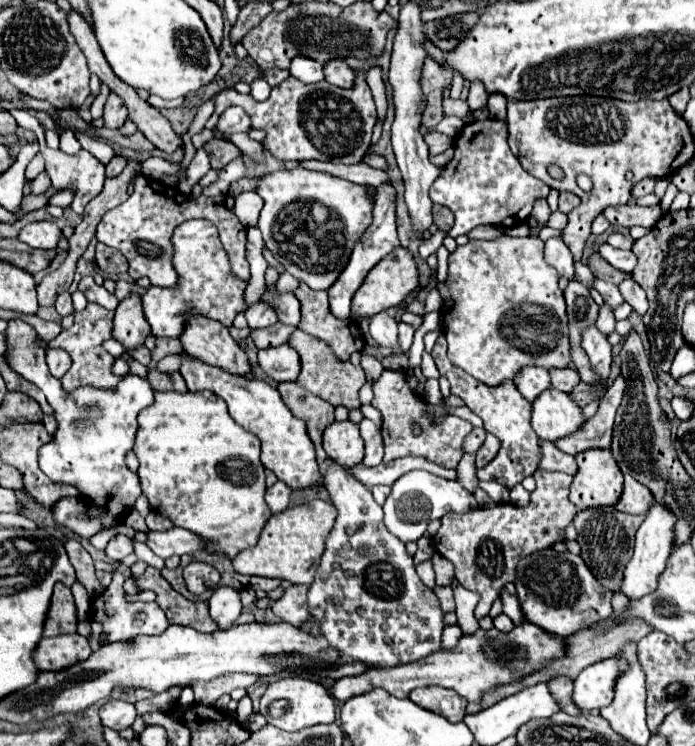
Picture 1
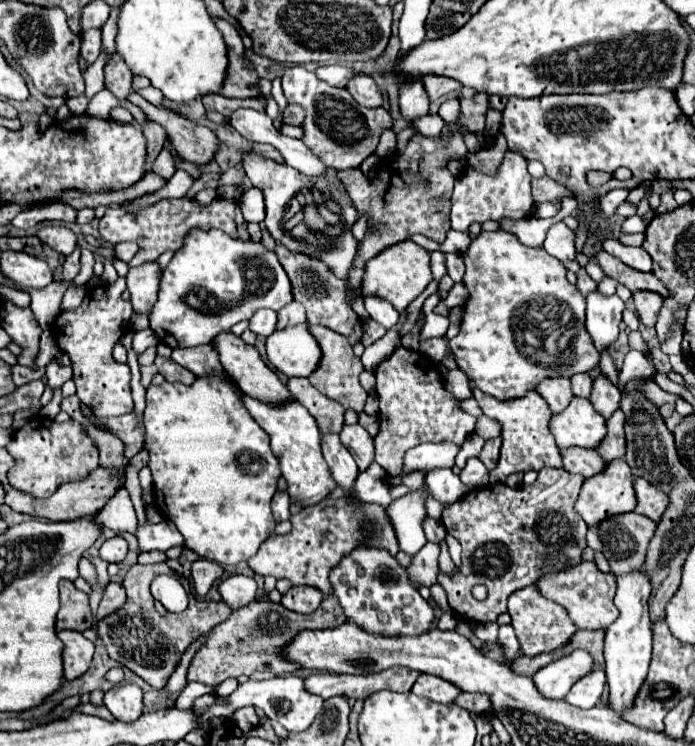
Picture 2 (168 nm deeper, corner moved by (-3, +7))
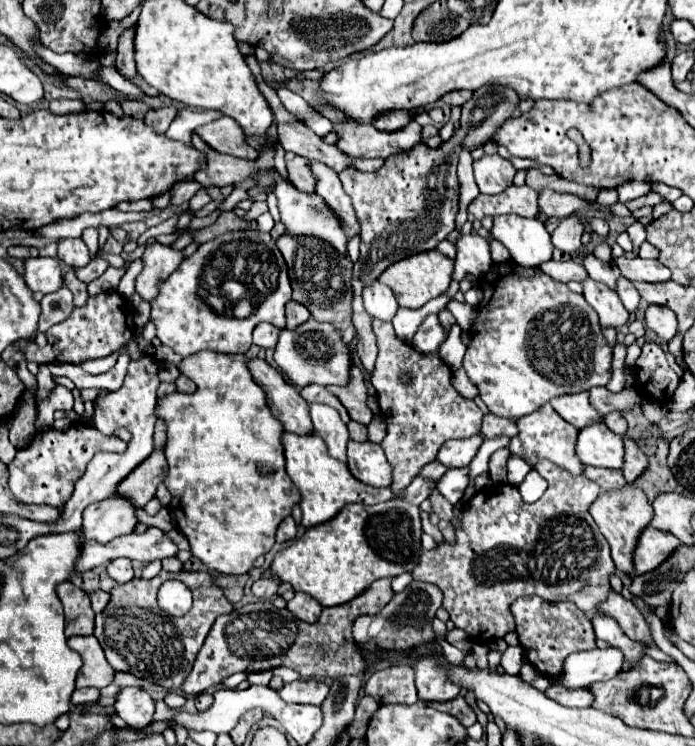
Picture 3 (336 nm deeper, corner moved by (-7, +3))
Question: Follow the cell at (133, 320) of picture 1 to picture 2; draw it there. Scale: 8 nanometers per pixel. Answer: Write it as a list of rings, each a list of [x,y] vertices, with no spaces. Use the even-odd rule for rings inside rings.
[[[149,261],[127,273],[127,289],[131,291],[131,305],[139,313],[149,313],[157,301],[157,289],[161,281],[161,267],[157,261]]]

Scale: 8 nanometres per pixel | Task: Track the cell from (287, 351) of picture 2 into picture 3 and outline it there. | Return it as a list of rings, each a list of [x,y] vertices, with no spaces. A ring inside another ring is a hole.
[[[305,321],[303,325],[299,325],[293,331],[283,329],[279,335],[279,343],[275,347],[275,363],[279,365],[279,369],[289,377],[289,381],[297,387],[305,387],[311,383],[319,383],[319,385],[345,385],[349,379],[349,349],[345,349],[345,343],[341,341],[339,333],[325,323],[319,321]],[[323,343],[325,347],[331,349],[331,353],[321,353],[319,345]]]

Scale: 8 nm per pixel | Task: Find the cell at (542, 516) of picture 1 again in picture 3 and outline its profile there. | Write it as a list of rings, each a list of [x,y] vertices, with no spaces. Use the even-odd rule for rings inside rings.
[[[539,461],[537,473],[549,483],[539,501],[525,503],[519,489],[509,483],[475,493],[463,509],[457,543],[445,543],[439,549],[421,553],[419,563],[413,569],[413,579],[433,583],[443,591],[443,607],[451,615],[451,621],[475,641],[489,643],[509,631],[515,631],[509,607],[523,595],[539,595],[547,601],[571,601],[585,613],[591,613],[597,601],[605,599],[605,589],[609,589],[609,575],[615,571],[615,563],[609,555],[609,543],[587,511],[601,493],[599,485],[589,481],[585,475],[573,477],[549,461]]]

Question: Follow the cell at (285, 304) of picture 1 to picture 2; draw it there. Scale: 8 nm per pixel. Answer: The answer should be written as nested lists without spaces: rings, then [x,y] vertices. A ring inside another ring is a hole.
[[[195,229],[165,267],[159,299],[149,313],[149,323],[159,341],[167,347],[197,347],[209,343],[215,335],[229,331],[235,323],[251,319],[261,307],[279,311],[291,301],[289,277],[277,255],[265,249],[261,241],[241,241],[219,229]],[[211,295],[219,303],[217,313],[211,309]]]

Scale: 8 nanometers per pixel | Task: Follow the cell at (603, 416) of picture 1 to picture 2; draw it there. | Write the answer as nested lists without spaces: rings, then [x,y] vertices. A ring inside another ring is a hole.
[[[615,411],[611,419],[607,419],[607,437],[597,447],[597,453],[605,457],[605,461],[623,459],[625,457],[625,415],[623,411]]]

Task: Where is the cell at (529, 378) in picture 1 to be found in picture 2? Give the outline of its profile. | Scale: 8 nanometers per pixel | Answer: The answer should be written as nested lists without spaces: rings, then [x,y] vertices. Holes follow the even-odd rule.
[[[545,379],[539,383],[537,393],[547,401],[553,413],[561,413],[567,409],[569,401],[573,399],[573,391],[569,385],[569,379]]]

